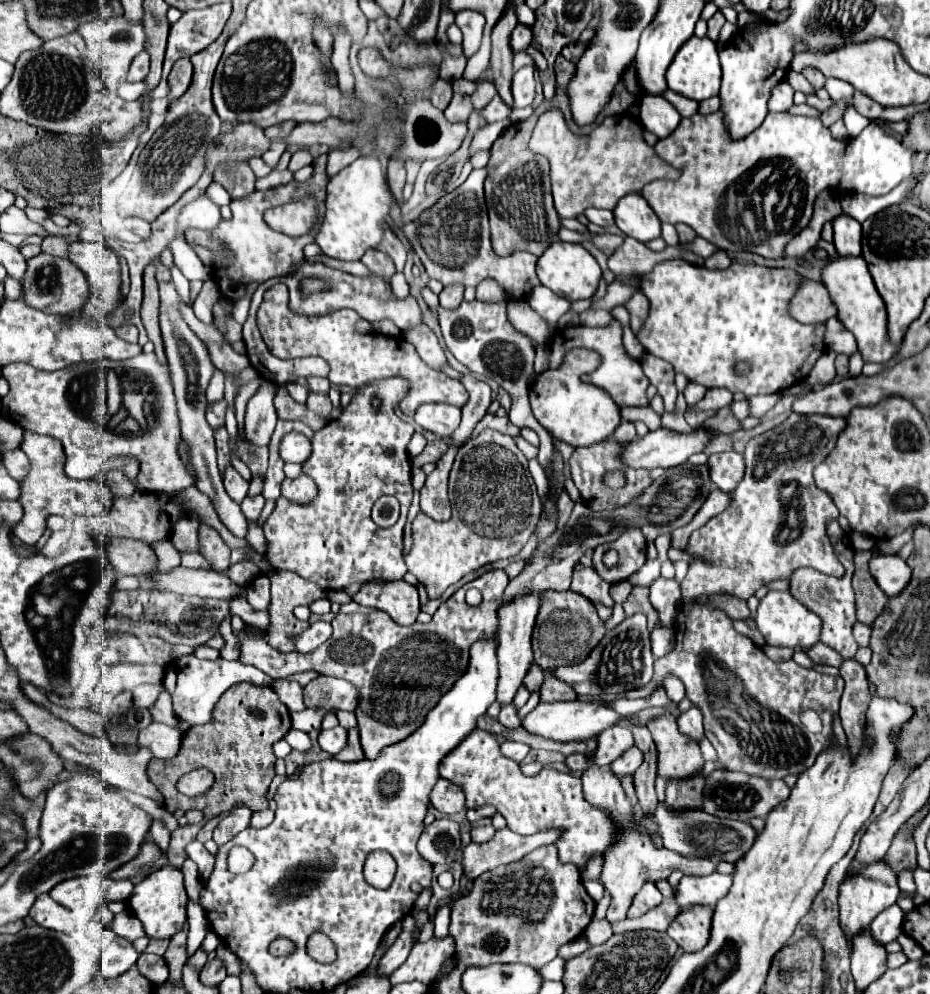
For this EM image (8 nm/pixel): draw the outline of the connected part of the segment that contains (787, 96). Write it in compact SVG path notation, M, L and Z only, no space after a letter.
M786 80L780 82L772 90L772 96L770 96L770 102L768 102L768 110L770 112L786 112L792 106L792 96L794 96L794 88Z

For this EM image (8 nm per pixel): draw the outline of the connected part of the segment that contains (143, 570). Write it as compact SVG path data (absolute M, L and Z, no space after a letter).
M112 540L106 554L120 576L148 578L156 572L156 554L150 546L138 540Z

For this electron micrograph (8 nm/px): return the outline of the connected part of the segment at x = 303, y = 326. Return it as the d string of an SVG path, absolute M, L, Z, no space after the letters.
M274 284L266 294L264 302L258 310L258 328L268 350L284 360L302 358L302 356L320 356L330 364L328 380L332 386L348 386L352 390L362 384L384 380L392 376L406 378L410 388L408 394L400 400L400 410L406 416L412 416L420 404L426 402L446 402L454 406L464 406L468 400L466 388L448 378L442 372L432 370L416 352L416 348L404 338L386 338L378 334L358 336L354 332L354 324L358 322L358 314L354 310L336 310L326 316L298 316L288 310L288 288L286 284Z

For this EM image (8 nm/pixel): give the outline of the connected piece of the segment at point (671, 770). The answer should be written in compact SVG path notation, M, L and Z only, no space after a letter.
M658 716L648 722L648 730L658 748L658 774L664 780L686 780L694 772L702 772L704 758L700 746L678 732L674 716Z

